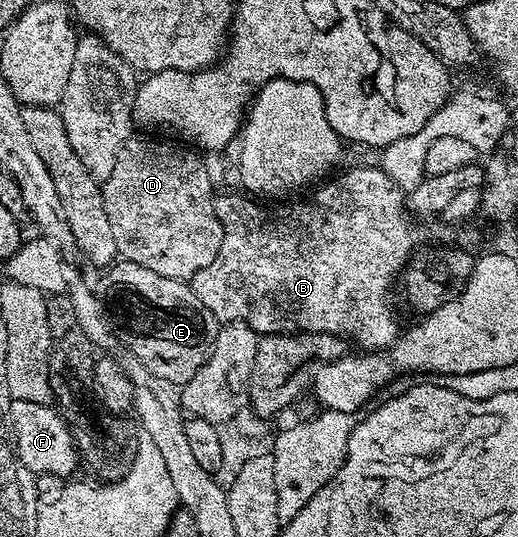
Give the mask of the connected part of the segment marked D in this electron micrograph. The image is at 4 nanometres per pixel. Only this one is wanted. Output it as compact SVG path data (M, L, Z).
M134 135L120 147L116 167L112 167L112 175L108 175L102 185L104 212L108 214L116 247L119 251L130 249L129 260L156 271L156 275L189 282L196 271L202 271L216 259L224 239L224 227L220 227L220 219L216 219L214 210L216 190L210 186L210 173L193 148L166 139L146 140L150 141L141 141Z

